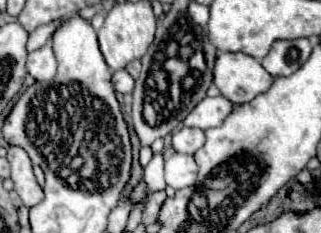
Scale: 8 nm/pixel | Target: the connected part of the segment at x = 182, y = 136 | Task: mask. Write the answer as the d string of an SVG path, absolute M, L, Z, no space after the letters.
M182 128L178 132L174 132L172 136L172 146L176 152L182 154L194 154L198 148L202 148L204 144L204 132L200 128Z

